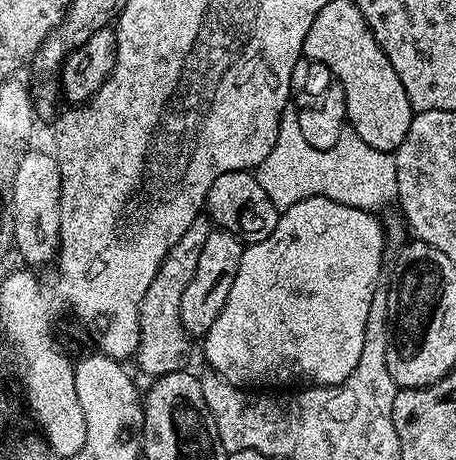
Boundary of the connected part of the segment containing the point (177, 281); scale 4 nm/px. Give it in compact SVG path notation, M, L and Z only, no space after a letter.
M206 216L195 217L193 223L189 223L189 231L173 243L153 283L149 283L149 291L145 291L139 305L139 346L133 358L134 364L139 364L140 374L154 379L178 373L186 366L183 364L187 361L189 338L181 323L181 295L185 295L185 287L189 287L189 279L193 279L201 247L205 239L209 239L212 228L212 222Z

